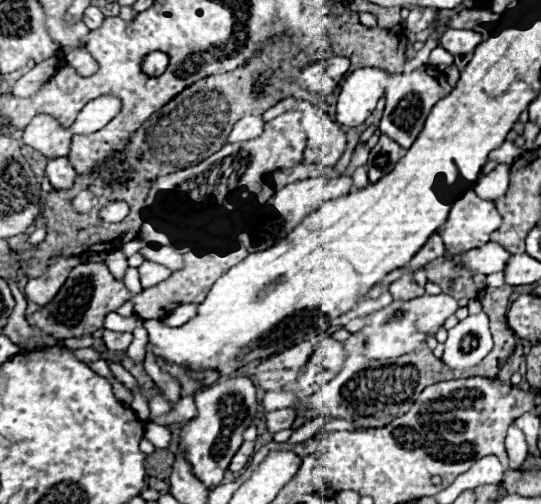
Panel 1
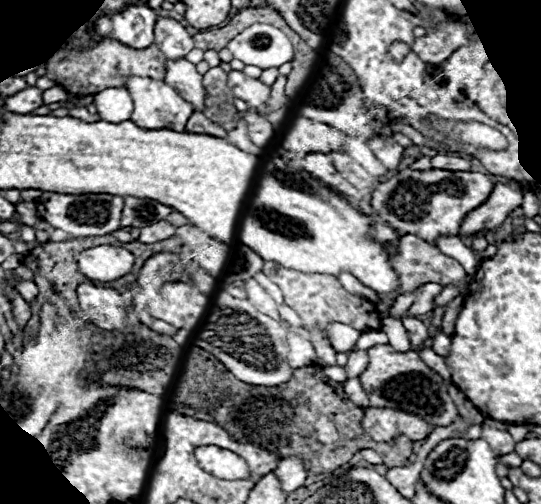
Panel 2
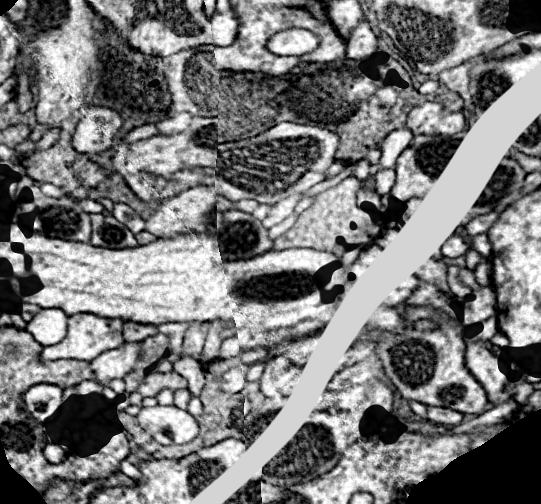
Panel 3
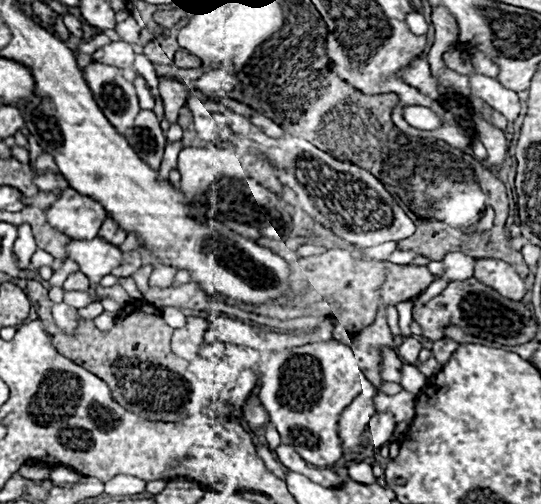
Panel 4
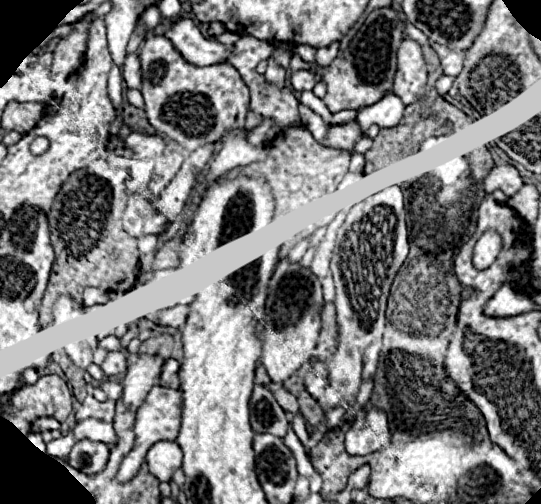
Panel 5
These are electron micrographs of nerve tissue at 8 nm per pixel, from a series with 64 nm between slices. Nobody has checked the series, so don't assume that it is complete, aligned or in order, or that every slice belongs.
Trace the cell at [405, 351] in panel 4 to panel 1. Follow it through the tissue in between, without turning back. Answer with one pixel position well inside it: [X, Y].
[114, 341]

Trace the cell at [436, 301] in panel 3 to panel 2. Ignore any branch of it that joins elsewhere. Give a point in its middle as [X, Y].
[418, 261]

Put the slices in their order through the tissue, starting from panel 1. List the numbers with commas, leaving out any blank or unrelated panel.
1, 2, 3, 5, 4

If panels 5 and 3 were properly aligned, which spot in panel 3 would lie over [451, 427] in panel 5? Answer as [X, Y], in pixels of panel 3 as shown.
[103, 44]

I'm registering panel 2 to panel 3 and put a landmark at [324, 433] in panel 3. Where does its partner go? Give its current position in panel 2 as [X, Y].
[336, 103]

